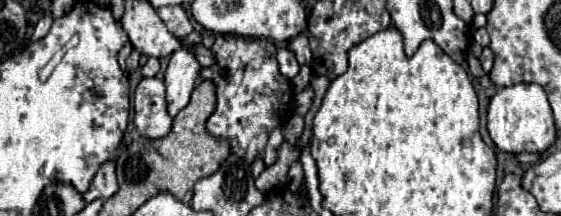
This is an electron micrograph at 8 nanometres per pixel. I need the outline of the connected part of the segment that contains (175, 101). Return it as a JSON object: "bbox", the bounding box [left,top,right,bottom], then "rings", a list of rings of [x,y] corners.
{"bbox":[165,49,201,115],"rings":[[[177,49],[169,65],[165,69],[165,87],[167,87],[167,105],[169,115],[177,115],[191,97],[191,91],[195,89],[197,77],[199,77],[201,65],[197,63],[195,55],[189,49]]]}

